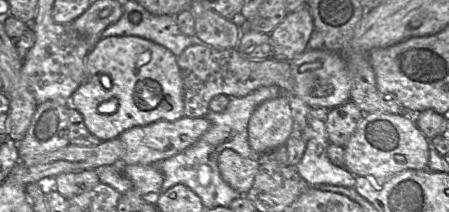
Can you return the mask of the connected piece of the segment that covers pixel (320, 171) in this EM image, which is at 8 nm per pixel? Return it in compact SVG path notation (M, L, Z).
M307 109L307 123L312 130L304 155L297 164L300 176L311 186L321 184L354 188L356 177L346 168L330 162L327 156L329 145L324 109Z

